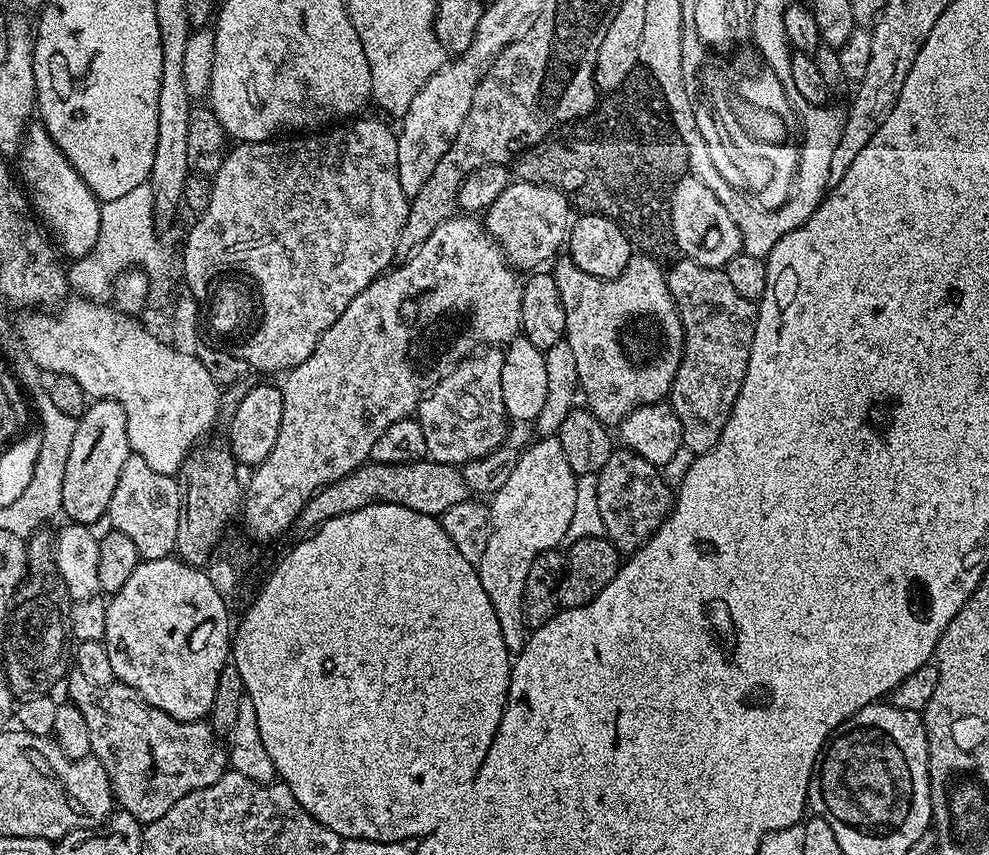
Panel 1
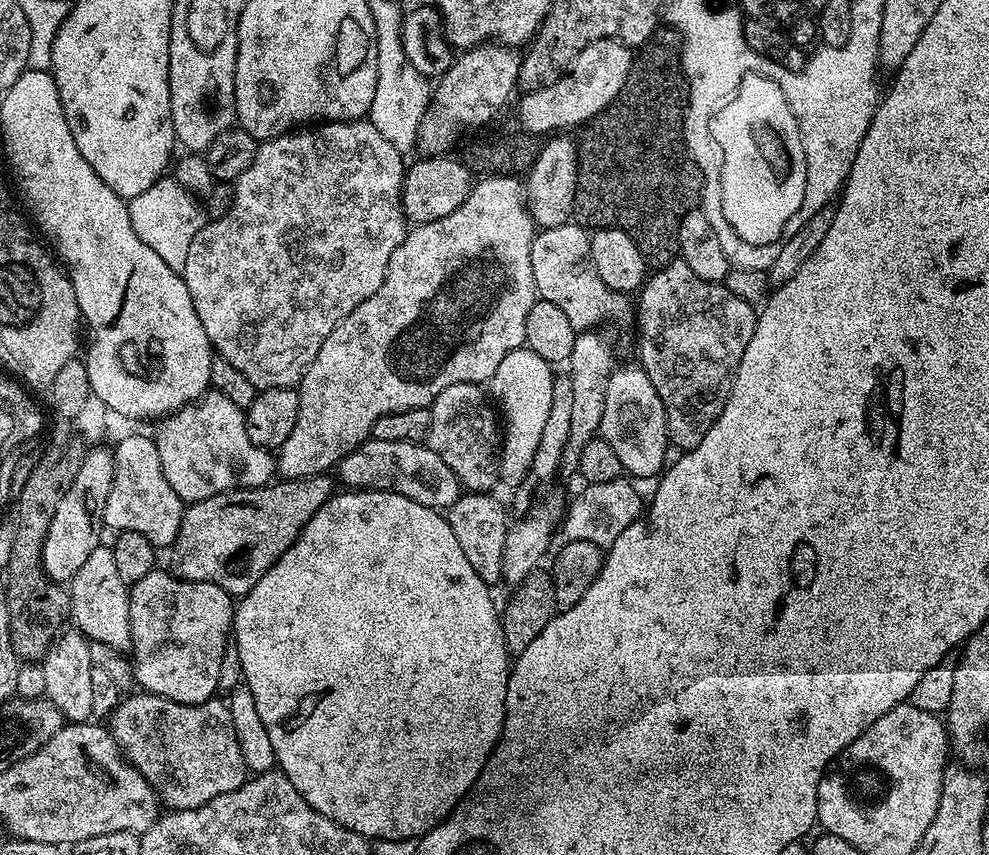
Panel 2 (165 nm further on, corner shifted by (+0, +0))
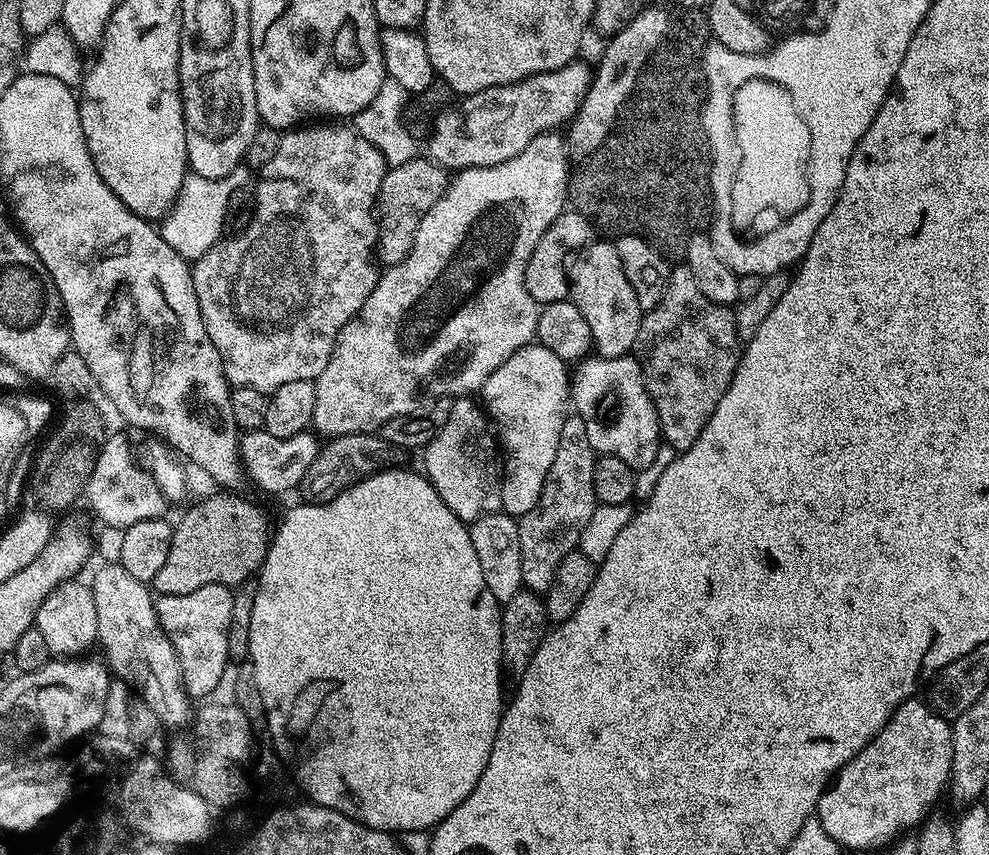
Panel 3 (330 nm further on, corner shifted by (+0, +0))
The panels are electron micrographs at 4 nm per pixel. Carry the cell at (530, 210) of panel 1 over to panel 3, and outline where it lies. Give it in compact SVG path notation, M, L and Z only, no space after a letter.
M653 6L640 14L638 12L625 24L628 25L605 46L600 61L594 64L592 84L582 98L580 109L567 125L566 148L573 157L592 156L594 150L598 150L598 146L612 132L616 115L620 113L621 106L636 89L636 79L643 72L645 62L650 59L656 47L664 41L664 37L668 34L667 14L665 9L659 6Z

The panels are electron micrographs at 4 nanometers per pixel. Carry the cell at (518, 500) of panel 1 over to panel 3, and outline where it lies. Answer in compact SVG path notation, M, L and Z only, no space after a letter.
M596 243L581 247L567 261L568 299L582 310L582 318L586 318L590 325L592 347L597 357L627 356L636 347L642 310L638 306L634 286L630 286L622 270L615 243Z

